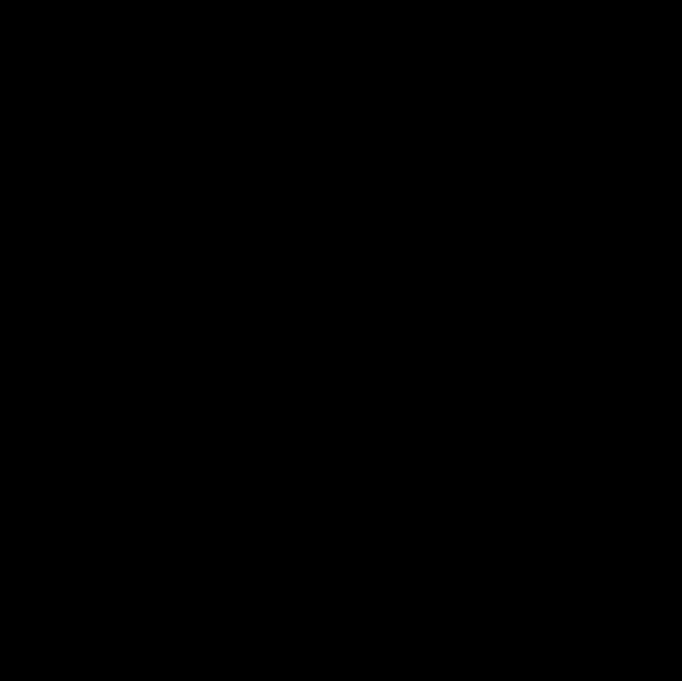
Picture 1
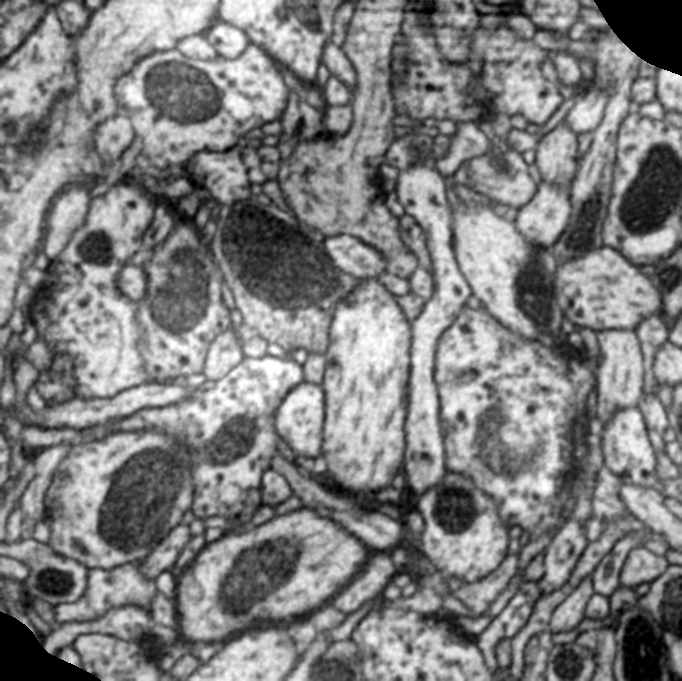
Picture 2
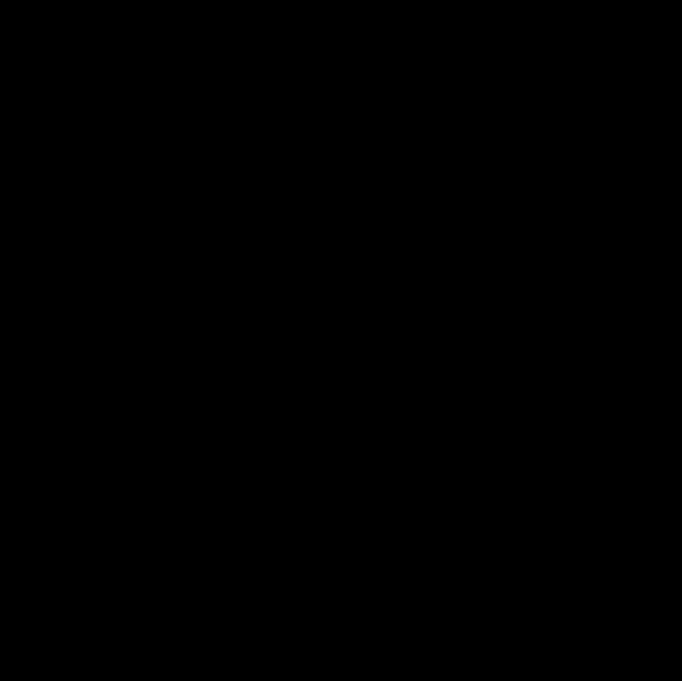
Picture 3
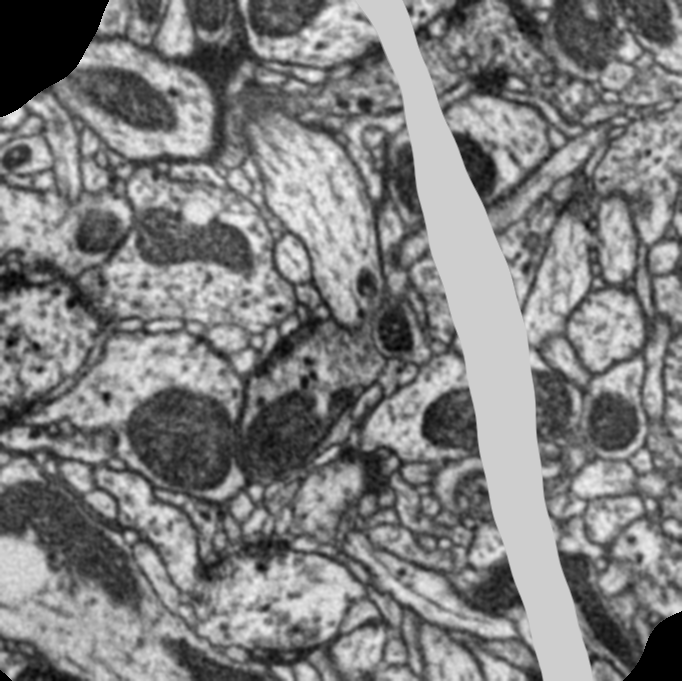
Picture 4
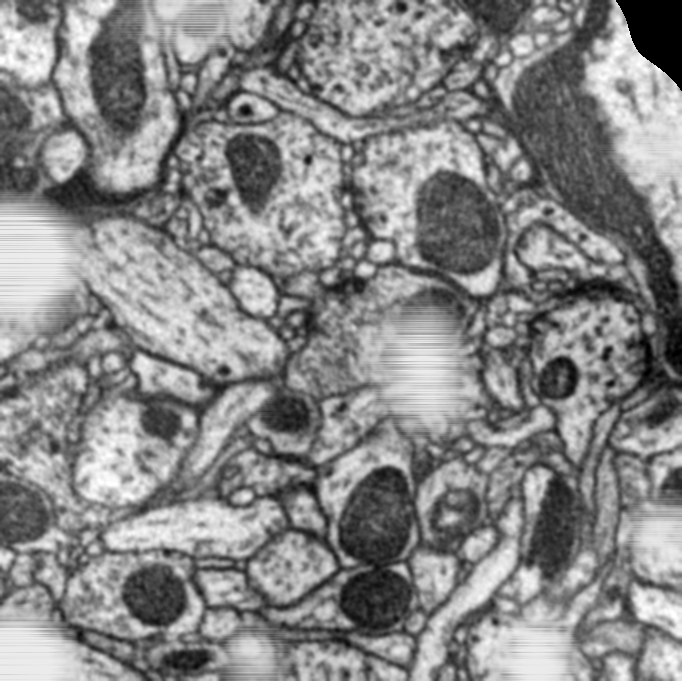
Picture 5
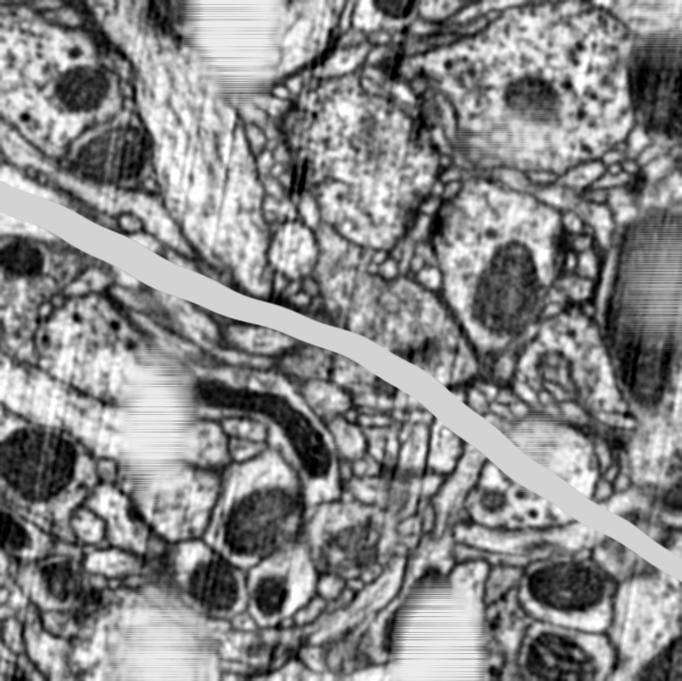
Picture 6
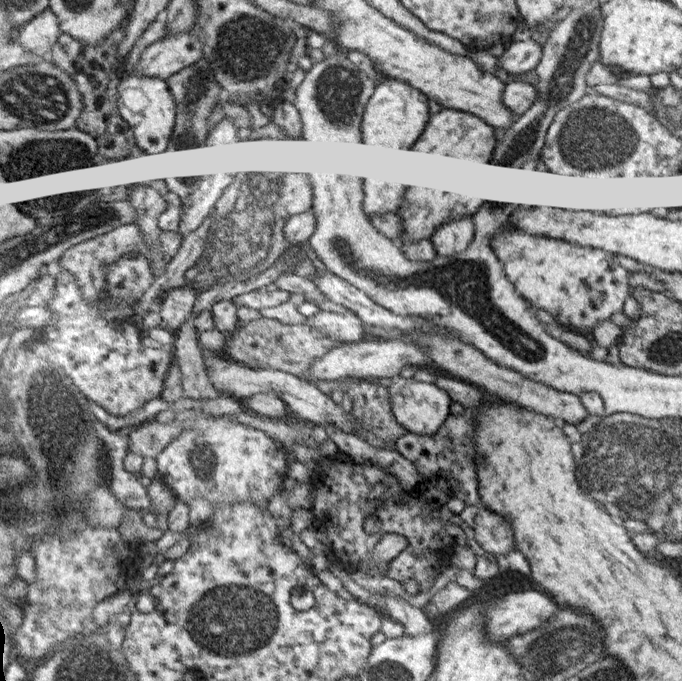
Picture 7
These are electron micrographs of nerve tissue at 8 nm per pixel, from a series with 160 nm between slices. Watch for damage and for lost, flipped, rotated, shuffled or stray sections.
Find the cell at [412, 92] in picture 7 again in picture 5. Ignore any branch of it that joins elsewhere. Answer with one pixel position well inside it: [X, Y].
[365, 494]

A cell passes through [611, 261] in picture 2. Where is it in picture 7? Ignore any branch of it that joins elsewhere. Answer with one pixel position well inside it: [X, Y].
[456, 144]

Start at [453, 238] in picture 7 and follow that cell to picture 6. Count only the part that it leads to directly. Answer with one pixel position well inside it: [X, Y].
[202, 444]

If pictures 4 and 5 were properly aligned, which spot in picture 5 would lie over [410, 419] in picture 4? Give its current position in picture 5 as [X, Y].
[393, 448]

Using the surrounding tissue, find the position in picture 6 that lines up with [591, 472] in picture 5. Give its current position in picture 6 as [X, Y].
[473, 599]

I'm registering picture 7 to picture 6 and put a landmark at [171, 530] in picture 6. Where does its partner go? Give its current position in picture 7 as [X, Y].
[448, 111]

